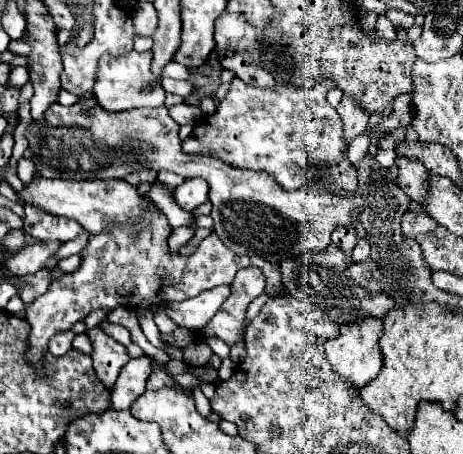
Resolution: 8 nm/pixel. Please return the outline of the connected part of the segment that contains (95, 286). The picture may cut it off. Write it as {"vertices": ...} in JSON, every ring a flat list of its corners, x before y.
{"vertices":[[157,208,157,214,159,214,159,222,155,222,155,226,115,226,115,230,107,230,107,234,91,236,89,244,81,252,81,256,83,256,81,266,75,272,71,272,71,274,55,278,45,294,41,294,39,298,35,298,31,304,25,306,27,322,31,324,29,346,27,346,27,352,25,352,25,360,35,370,37,376,47,378,47,372,45,372,45,354,49,352,49,340,55,334,63,332,63,330,71,330,75,322,83,320,95,308,113,310,117,306,130,306,130,308,135,309,137,304,159,304,163,300,185,300,185,298,197,296,197,294,215,288,215,286,230,286,235,278,235,274,241,268,247,268,247,266,261,268,263,274,267,276,267,294,277,296,279,286,281,286,279,264,273,264,273,262,267,262,267,260,255,258,255,256,239,256,233,250,229,250,217,238,215,232,211,232,199,244,199,248,197,248,197,252,193,256,189,256,189,258,181,258,179,254,171,256,169,248,167,248,167,230,171,230,171,226,169,226,167,218,159,212,159,208]]}

